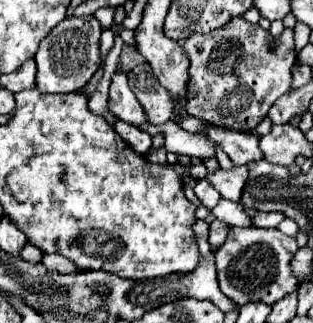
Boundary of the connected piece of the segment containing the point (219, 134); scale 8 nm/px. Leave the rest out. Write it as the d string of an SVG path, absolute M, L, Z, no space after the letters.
M206 126L202 130L204 136L214 144L214 148L222 148L234 164L248 164L248 162L258 162L264 158L258 142L260 136L256 134L240 134L232 132L226 128L216 128L216 126Z

